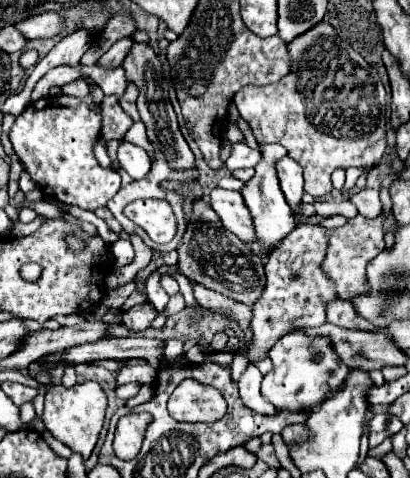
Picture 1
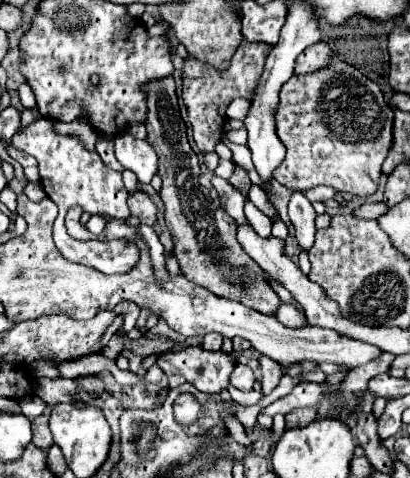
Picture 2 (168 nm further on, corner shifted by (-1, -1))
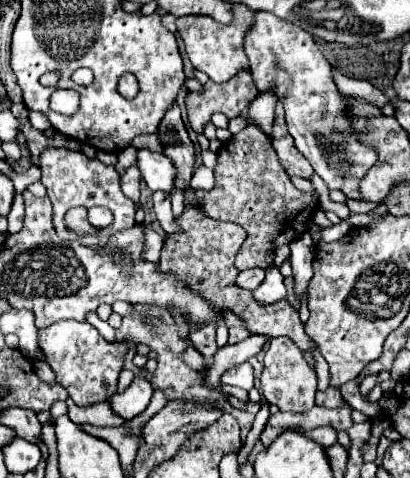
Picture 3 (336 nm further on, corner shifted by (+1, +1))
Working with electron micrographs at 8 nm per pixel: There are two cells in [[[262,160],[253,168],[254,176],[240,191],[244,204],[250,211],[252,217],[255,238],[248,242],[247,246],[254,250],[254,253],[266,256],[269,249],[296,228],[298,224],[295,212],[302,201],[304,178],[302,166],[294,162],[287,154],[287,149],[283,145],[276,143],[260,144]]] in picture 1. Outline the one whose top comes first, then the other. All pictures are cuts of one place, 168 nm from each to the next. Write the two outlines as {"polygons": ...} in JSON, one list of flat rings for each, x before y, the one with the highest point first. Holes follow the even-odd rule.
{"polygons":[[[276,143,260,144,262,160,257,163,253,168,255,169,254,176,240,191,242,198,244,198,244,204,250,211,252,217,255,238,251,242,248,242,247,246,254,250,254,253,266,256,269,253,269,249,278,243,282,242,282,239,296,228,298,224,295,212,292,211,290,205,282,193,280,188,280,182,277,177,276,164,277,161,287,155,287,149,283,145]],[[287,154,277,161,275,168,282,193,292,211,297,212,305,192,302,166]]]}

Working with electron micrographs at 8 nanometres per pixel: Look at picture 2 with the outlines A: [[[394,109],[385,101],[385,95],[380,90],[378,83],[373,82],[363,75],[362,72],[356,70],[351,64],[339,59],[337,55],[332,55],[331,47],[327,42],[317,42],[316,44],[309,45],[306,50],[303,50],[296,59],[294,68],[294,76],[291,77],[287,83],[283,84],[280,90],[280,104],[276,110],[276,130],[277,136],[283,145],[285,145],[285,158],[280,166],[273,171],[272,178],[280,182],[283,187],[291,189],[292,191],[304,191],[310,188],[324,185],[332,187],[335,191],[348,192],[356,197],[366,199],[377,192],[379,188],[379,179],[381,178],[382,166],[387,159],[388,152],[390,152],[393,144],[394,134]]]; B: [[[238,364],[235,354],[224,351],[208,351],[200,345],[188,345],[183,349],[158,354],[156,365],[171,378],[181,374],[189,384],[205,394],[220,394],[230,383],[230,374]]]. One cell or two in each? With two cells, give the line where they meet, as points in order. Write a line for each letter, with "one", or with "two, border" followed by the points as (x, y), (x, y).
A: two, border (332, 55), (331, 62), (327, 67), (316, 69), (310, 73), (294, 75)
B: one

